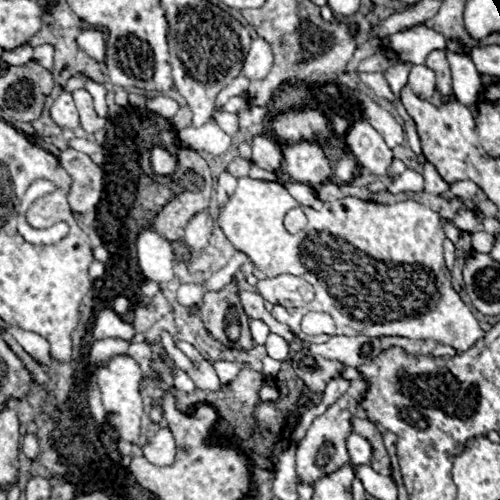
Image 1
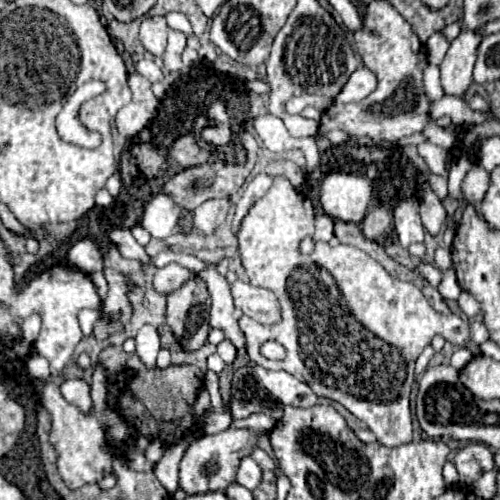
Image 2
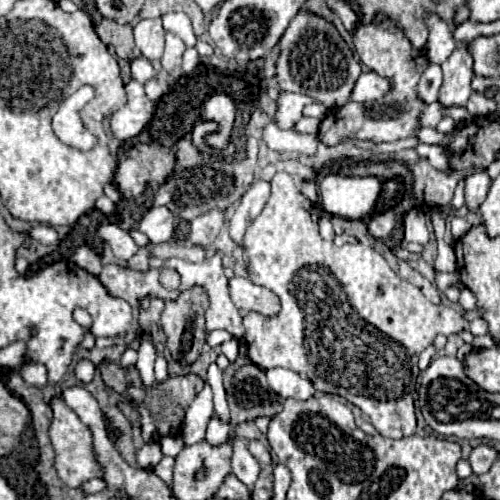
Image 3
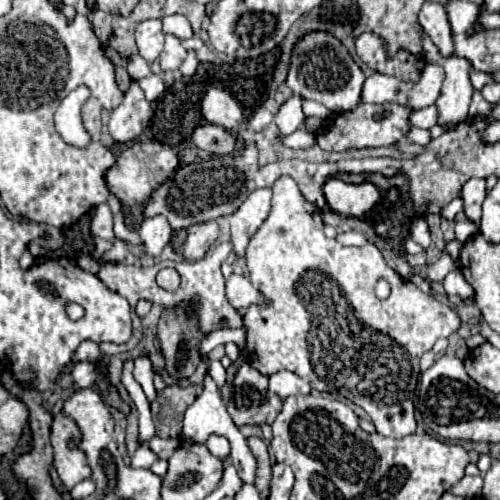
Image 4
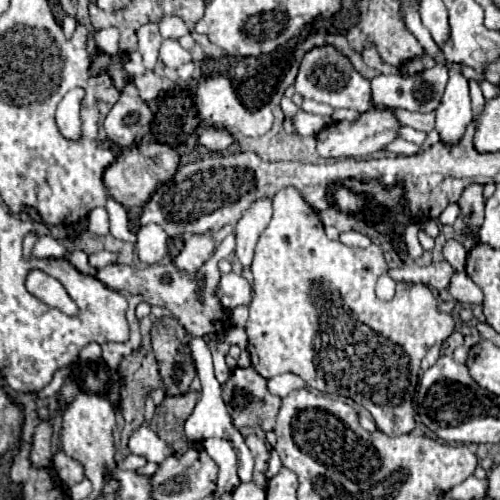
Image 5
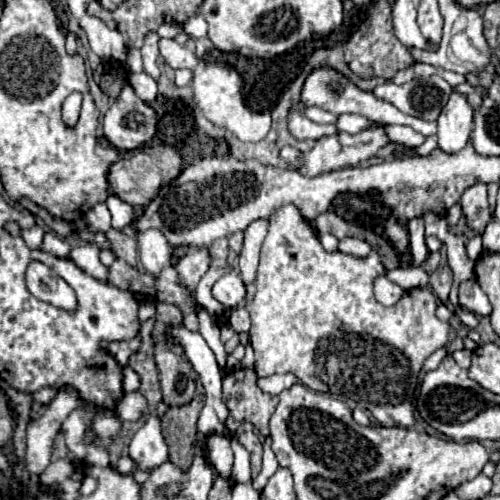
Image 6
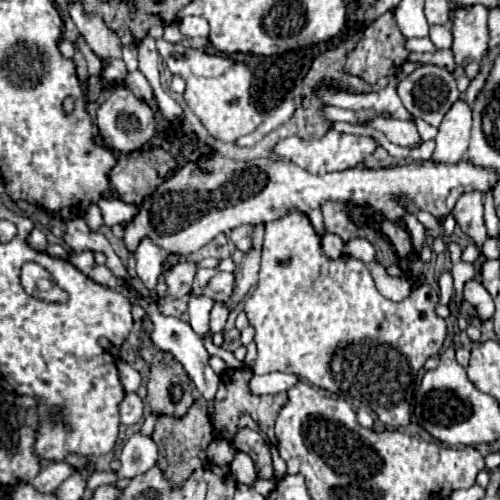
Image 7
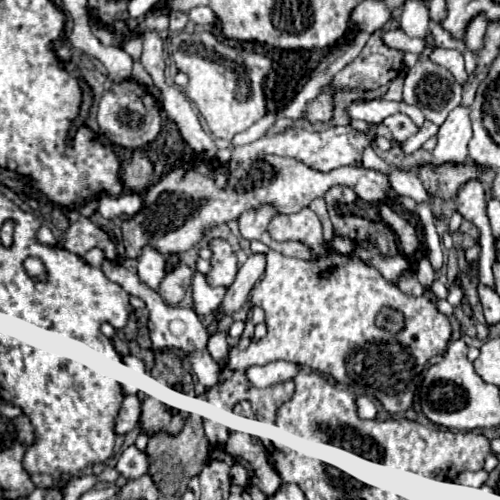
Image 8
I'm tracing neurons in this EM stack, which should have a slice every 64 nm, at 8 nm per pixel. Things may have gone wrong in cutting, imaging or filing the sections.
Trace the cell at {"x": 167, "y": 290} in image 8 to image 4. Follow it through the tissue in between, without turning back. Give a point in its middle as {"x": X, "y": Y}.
{"x": 201, "y": 237}

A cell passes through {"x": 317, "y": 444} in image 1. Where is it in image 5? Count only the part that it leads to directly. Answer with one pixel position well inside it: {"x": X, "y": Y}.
{"x": 184, "y": 480}

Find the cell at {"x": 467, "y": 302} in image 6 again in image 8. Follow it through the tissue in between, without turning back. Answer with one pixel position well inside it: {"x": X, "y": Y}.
{"x": 491, "y": 302}

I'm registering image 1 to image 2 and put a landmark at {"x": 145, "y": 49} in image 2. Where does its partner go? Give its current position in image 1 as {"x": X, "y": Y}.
{"x": 61, "y": 129}

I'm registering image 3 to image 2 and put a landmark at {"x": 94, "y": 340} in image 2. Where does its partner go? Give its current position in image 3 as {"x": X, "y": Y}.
{"x": 95, "y": 341}

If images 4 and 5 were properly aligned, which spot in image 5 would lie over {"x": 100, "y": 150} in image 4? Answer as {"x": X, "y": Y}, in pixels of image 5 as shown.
{"x": 100, "y": 150}

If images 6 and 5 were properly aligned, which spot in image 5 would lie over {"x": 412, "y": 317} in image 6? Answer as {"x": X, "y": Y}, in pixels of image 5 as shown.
{"x": 413, "y": 313}

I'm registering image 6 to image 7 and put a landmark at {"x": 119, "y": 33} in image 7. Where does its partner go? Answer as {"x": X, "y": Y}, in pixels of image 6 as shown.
{"x": 121, "y": 34}

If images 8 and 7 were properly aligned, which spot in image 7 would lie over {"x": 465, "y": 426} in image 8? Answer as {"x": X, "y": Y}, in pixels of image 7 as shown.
{"x": 459, "y": 442}

